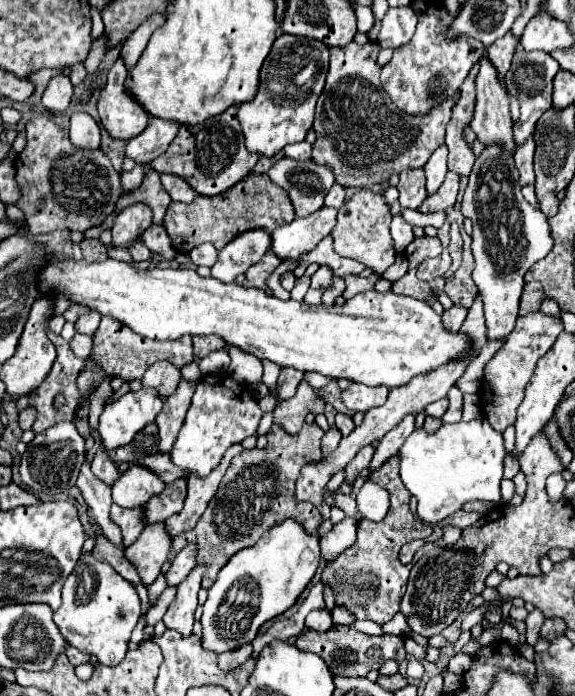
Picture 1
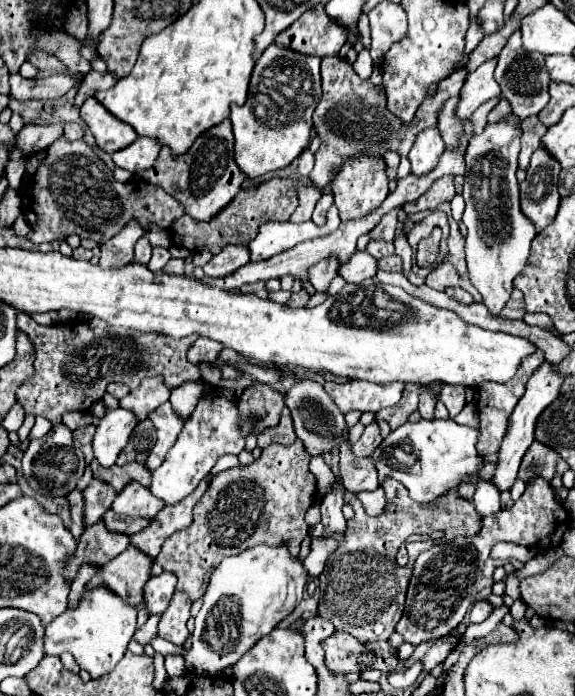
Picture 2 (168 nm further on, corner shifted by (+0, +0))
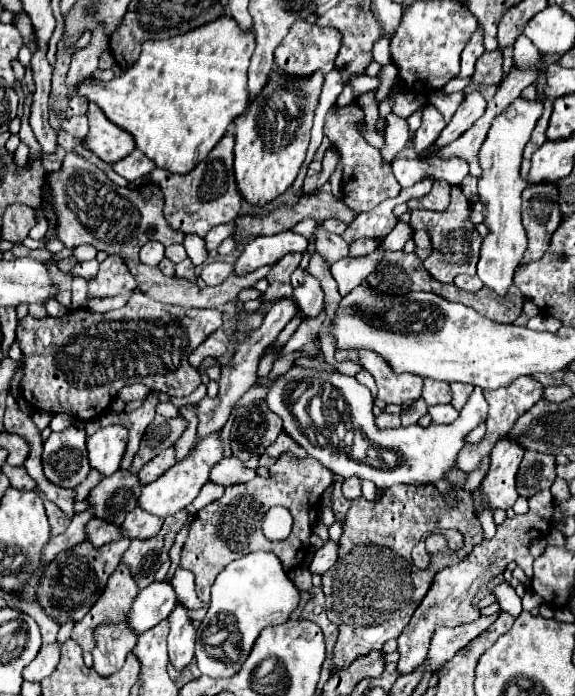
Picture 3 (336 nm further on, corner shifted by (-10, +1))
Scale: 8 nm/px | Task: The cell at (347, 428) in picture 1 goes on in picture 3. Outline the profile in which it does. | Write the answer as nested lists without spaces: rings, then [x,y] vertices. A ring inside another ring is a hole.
[[[350,477],[342,485],[342,493],[346,499],[356,499],[362,495],[362,479],[360,477]]]

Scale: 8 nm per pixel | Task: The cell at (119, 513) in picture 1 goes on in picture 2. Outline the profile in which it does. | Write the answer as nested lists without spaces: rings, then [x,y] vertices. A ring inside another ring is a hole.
[[[96,522],[94,526],[86,528],[82,536],[78,538],[78,548],[72,558],[68,558],[68,564],[64,566],[64,580],[72,584],[78,576],[78,568],[82,564],[90,566],[104,566],[114,556],[122,554],[128,548],[128,536],[126,534],[112,534],[104,528],[104,522]]]

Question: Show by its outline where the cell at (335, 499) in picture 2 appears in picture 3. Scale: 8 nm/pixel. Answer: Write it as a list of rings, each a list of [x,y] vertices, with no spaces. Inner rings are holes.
[[[328,539],[328,541],[314,553],[310,571],[312,571],[312,573],[320,573],[320,575],[324,575],[324,573],[334,565],[334,561],[338,559],[338,545],[340,545],[338,541]]]

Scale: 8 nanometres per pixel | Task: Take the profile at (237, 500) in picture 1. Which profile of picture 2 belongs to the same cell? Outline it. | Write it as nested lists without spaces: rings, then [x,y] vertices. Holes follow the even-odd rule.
[[[296,440],[292,446],[270,444],[268,448],[262,450],[262,456],[254,464],[250,464],[246,468],[228,468],[228,470],[220,472],[218,476],[214,476],[204,498],[200,498],[200,502],[196,504],[192,524],[184,530],[172,534],[164,542],[160,554],[156,556],[156,564],[160,564],[164,572],[172,572],[178,578],[176,590],[186,592],[188,598],[192,602],[196,602],[198,598],[204,596],[212,570],[226,556],[240,554],[256,544],[268,544],[268,546],[286,544],[288,550],[292,552],[292,556],[296,556],[300,550],[300,542],[308,534],[308,524],[304,520],[304,514],[312,506],[314,494],[316,494],[316,478],[308,470],[308,464],[310,464],[310,456],[308,456],[306,448],[300,440]]]

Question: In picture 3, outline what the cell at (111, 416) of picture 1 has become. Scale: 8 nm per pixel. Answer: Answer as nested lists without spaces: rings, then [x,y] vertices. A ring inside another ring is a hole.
[[[124,425],[100,427],[86,441],[90,465],[98,469],[102,475],[116,473],[126,453],[126,443],[128,443],[128,431]]]

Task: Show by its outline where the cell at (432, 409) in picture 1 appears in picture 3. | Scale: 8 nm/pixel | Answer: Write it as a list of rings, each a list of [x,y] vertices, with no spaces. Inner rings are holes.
[[[450,403],[428,407],[428,413],[432,415],[432,421],[434,423],[454,423],[458,419],[458,415],[460,415]]]

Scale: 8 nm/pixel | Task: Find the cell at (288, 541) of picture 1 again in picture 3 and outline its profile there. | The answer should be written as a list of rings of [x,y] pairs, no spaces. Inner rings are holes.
[[[254,551],[250,555],[244,555],[242,559],[234,559],[216,577],[216,581],[212,585],[212,601],[208,605],[208,613],[202,621],[202,625],[198,627],[200,639],[196,643],[196,659],[198,659],[198,669],[202,671],[202,675],[208,675],[212,679],[232,677],[240,669],[244,659],[248,657],[260,631],[268,625],[282,625],[284,621],[288,621],[290,613],[298,607],[298,603],[300,603],[300,589],[292,583],[288,571],[284,571],[282,561],[274,553]],[[220,615],[232,615],[232,619],[236,621],[236,629],[240,631],[240,647],[242,649],[240,649],[238,663],[224,663],[224,661],[212,659],[204,651],[202,633],[208,631],[208,625],[216,623],[216,619],[220,619]]]

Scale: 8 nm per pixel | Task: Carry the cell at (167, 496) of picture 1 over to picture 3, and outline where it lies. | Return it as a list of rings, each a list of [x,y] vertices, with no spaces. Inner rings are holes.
[[[94,519],[90,521],[88,525],[88,535],[86,539],[90,543],[94,543],[94,547],[100,547],[104,543],[110,543],[110,541],[118,541],[122,539],[122,527],[120,525],[114,525],[110,521],[104,521],[104,519]]]

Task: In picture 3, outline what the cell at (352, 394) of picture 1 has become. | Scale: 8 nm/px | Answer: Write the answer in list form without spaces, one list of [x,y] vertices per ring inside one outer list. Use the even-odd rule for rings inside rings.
[[[358,353],[360,363],[364,369],[368,369],[378,385],[378,399],[382,399],[386,405],[396,403],[402,405],[406,401],[418,399],[422,393],[422,377],[418,375],[396,375],[382,357],[376,353]]]

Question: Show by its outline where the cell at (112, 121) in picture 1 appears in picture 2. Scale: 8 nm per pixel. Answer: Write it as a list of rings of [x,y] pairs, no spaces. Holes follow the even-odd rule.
[[[88,98],[82,104],[80,116],[86,122],[86,126],[90,128],[90,132],[94,134],[96,146],[108,154],[130,146],[138,138],[138,134],[136,134],[136,130],[132,130],[132,126],[128,126],[122,120],[108,114],[108,110],[104,106],[100,106],[100,102],[96,102],[96,98]]]

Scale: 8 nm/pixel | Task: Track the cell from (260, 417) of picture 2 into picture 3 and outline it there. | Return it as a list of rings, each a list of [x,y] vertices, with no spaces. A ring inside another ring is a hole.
[[[250,401],[236,407],[230,429],[230,447],[242,461],[252,455],[262,455],[268,445],[272,445],[282,431],[282,419],[268,409],[266,401]]]

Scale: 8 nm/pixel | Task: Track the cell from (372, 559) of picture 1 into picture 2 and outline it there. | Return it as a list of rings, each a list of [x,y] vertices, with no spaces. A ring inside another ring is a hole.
[[[386,478],[382,488],[388,502],[384,514],[380,516],[368,516],[356,497],[349,502],[355,511],[354,518],[348,520],[344,540],[326,560],[326,566],[318,576],[322,594],[318,614],[322,618],[330,618],[336,630],[348,632],[360,642],[388,640],[402,616],[406,588],[412,572],[396,564],[396,552],[406,538],[456,526],[460,526],[460,536],[474,536],[482,526],[482,518],[476,514],[472,500],[460,498],[456,490],[448,490],[448,494],[438,502],[420,506],[418,502],[412,502],[408,490],[404,490],[404,486],[392,478]]]

